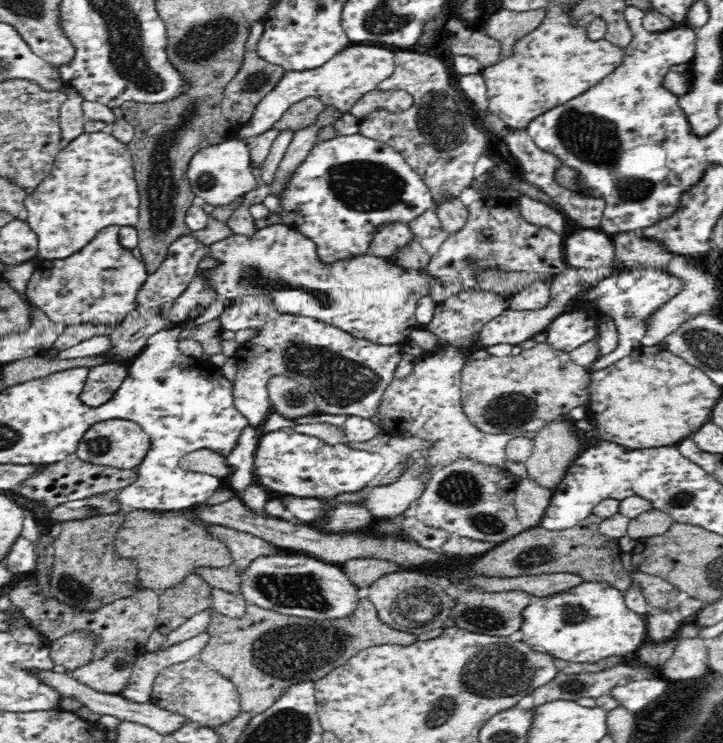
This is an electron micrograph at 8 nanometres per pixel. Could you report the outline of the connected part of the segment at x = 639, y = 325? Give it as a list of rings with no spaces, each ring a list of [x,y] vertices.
[[[636,268],[636,270],[622,270],[608,276],[605,283],[598,284],[594,288],[588,288],[582,292],[582,299],[594,302],[596,310],[606,317],[610,317],[617,326],[619,345],[614,352],[600,356],[587,367],[591,372],[598,372],[615,364],[618,360],[629,356],[634,348],[641,345],[641,340],[646,336],[646,318],[656,312],[656,309],[664,307],[677,293],[684,289],[684,281],[676,279],[671,273],[663,269]]]

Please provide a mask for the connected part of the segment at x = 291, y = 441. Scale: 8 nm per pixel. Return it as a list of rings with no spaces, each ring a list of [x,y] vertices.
[[[292,427],[281,428],[261,435],[254,458],[254,474],[270,492],[284,493],[300,498],[332,501],[342,492],[358,492],[371,486],[384,468],[384,460],[377,454],[348,447],[340,442],[326,444],[316,436],[294,431]]]

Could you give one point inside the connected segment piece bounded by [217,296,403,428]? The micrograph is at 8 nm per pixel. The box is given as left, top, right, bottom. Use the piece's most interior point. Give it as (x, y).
(347, 375)

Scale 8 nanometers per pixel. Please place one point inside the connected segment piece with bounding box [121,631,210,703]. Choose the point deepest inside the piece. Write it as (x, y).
(139, 687)

